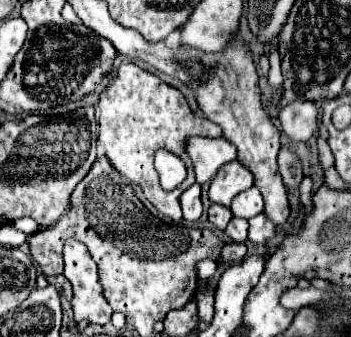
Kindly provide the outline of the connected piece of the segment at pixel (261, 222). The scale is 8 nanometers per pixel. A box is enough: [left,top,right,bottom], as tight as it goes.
[249,213,275,243]

